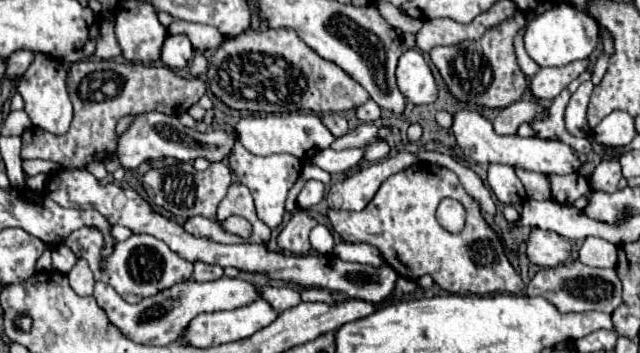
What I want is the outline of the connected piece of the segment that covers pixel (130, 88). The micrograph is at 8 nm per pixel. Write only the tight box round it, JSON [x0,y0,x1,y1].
[22,53,207,169]

